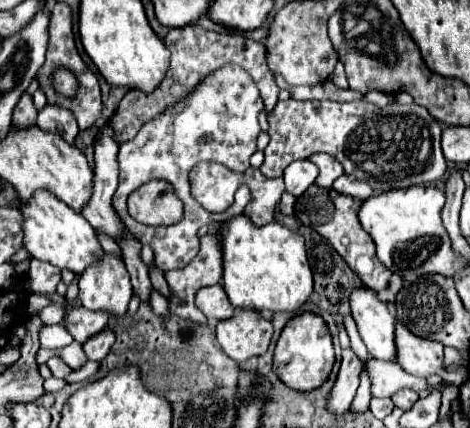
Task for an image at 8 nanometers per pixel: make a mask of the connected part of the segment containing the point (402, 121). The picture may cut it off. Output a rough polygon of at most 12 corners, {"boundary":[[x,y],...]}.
{"boundary":[[279,101],[261,173],[337,157],[375,193],[443,179],[417,103]]}

